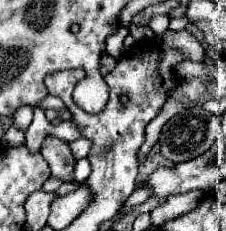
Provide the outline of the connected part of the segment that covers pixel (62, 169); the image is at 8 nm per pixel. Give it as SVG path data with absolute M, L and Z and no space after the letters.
M51 135L45 137L43 147L41 147L41 155L49 163L53 177L59 177L63 181L73 181L71 173L73 173L75 157L71 155L71 149L65 141L61 141L57 137L51 137Z

